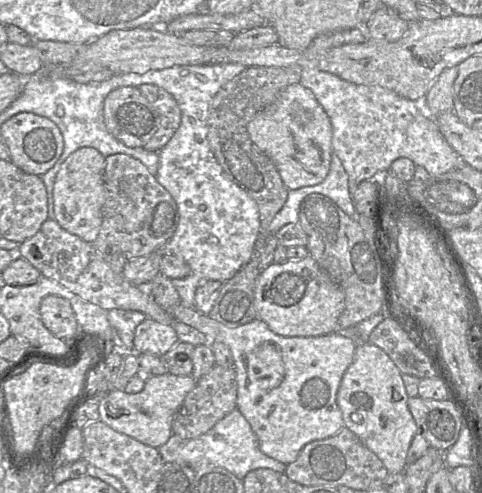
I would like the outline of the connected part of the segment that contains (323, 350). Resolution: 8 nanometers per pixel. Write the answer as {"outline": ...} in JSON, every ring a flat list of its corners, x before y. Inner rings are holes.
{"outline":[[182,301,172,309,171,315,174,322,194,327,211,342,223,342,229,347,236,372,237,408,257,436,260,450,267,456,288,465,297,459,306,444,334,436,344,427,337,404,337,392,343,374,355,354,357,344,354,339,337,333,314,337,284,337,274,333,259,318,238,327,228,327,202,314,194,306,185,306]]}

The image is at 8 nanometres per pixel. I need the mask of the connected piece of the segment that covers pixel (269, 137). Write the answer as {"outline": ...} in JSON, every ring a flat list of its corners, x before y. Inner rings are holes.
{"outline":[[300,83,289,85,276,100,259,112,247,125,253,143,275,164,289,190,321,183,329,173,332,125,311,90]]}

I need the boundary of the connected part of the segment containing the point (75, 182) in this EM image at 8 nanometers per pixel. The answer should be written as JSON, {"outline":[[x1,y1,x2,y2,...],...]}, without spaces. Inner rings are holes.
{"outline":[[81,147,62,163,53,186,55,221,87,243,97,240,102,224,105,157,93,147]]}

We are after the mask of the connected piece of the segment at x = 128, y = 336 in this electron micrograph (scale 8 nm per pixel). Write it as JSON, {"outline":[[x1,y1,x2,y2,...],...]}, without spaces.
{"outline":[[109,310,108,321,113,328,114,350,133,351,135,330,145,319,147,316,139,311]]}

